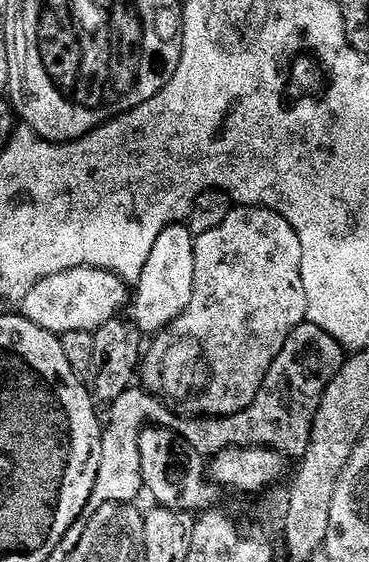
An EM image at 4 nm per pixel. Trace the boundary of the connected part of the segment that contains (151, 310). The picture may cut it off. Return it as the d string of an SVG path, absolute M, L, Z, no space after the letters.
M185 223L169 225L163 231L163 235L159 235L159 239L155 239L155 247L151 247L151 256L147 258L147 264L143 267L143 275L139 275L139 279L135 283L135 292L131 297L131 310L133 309L131 320L133 324L145 335L156 335L168 329L173 322L179 319L179 315L183 315L183 311L191 303L194 283L195 238L193 232Z

